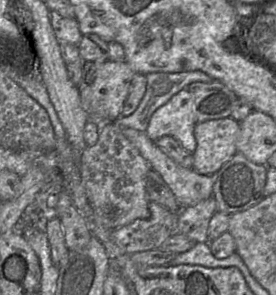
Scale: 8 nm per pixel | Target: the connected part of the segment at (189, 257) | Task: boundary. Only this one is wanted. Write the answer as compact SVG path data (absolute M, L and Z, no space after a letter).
M209 243L196 244L191 250L180 253L170 262L169 266L197 265L211 269L245 267L242 259L233 254L225 259L215 258L210 250Z

